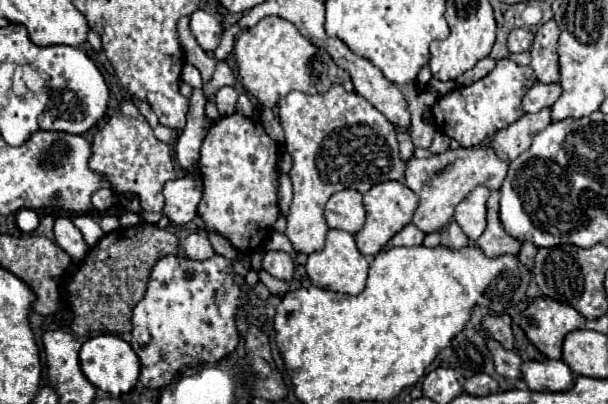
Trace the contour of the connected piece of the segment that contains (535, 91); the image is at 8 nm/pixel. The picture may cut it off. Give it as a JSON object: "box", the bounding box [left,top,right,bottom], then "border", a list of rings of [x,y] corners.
{"box":[523,83,561,113],"border":[[[535,83],[523,97],[523,109],[527,113],[537,113],[543,107],[551,107],[561,95],[561,87],[557,83],[545,85],[545,83]]]}

